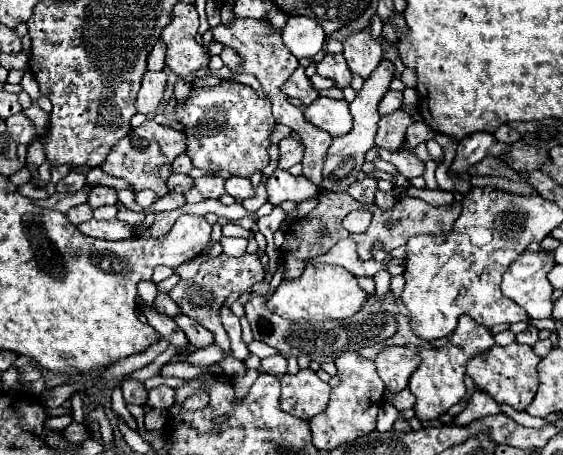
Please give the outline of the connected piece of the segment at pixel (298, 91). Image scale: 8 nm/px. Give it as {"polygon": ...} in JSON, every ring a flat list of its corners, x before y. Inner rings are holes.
{"polygon":[[298,67,290,79,282,85,282,91,288,95,288,97,296,97,300,99,304,105,310,105,314,99,320,97,318,89,314,89,314,85,310,83,310,79,304,75,304,69]]}

